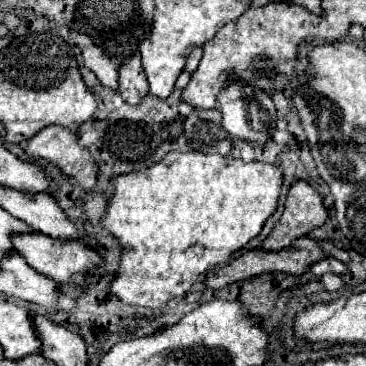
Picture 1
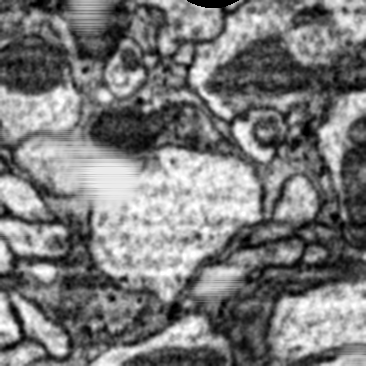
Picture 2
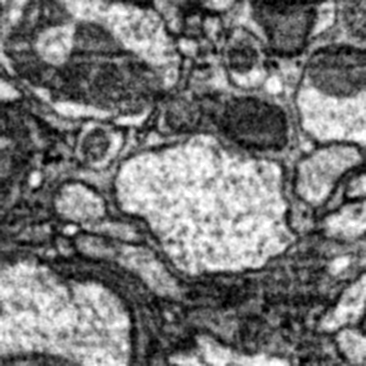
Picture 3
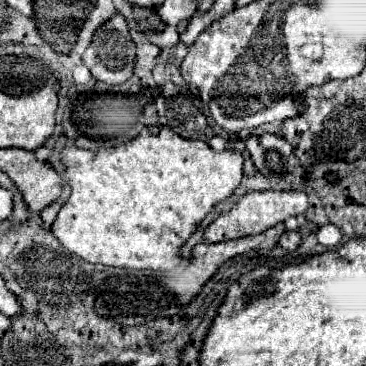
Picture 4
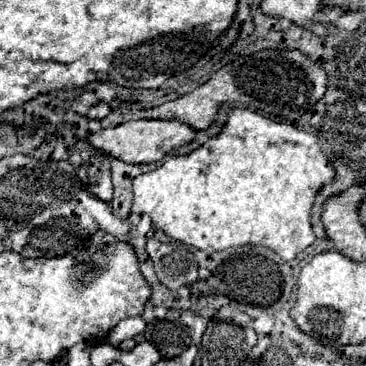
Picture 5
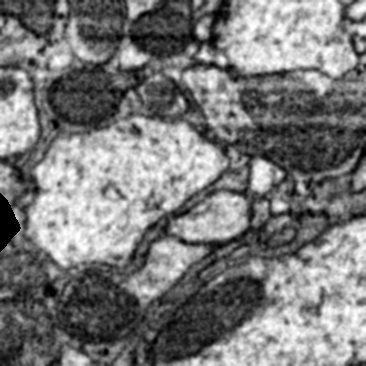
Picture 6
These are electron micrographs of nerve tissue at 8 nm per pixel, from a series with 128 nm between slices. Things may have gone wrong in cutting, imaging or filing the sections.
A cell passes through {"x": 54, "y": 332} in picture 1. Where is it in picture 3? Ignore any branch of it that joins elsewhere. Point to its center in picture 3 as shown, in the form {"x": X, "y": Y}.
{"x": 350, "y": 308}

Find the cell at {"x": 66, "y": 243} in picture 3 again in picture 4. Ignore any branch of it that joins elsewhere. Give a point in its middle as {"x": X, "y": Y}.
{"x": 289, "y": 241}

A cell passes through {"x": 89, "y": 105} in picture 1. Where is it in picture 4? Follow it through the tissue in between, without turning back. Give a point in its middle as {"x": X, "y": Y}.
{"x": 14, "y": 98}

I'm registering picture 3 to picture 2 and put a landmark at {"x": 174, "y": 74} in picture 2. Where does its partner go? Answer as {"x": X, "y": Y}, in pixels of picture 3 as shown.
{"x": 191, "y": 74}

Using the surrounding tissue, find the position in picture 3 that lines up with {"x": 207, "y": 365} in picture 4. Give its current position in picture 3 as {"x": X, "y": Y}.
{"x": 158, "y": 365}

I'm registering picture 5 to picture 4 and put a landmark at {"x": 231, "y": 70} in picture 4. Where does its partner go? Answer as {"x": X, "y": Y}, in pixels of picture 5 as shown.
{"x": 109, "y": 281}

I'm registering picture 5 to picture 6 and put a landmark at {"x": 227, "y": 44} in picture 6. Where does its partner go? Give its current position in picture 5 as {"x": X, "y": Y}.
{"x": 107, "y": 307}

